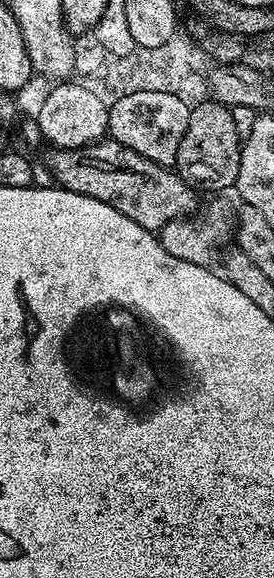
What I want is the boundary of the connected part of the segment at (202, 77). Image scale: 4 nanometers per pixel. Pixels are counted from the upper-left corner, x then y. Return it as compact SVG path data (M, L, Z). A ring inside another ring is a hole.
M170 32L164 45L154 48L154 53L159 53L159 63L155 61L155 67L149 67L153 63L147 62L147 50L138 47L130 54L110 53L99 43L91 33L86 33L76 40L75 69L72 82L90 91L99 101L111 105L128 94L141 92L165 92L179 97L191 107L195 104L214 102L221 103L221 95L213 91L213 75L217 71L241 71L242 60L220 59L219 56L203 49L194 38L189 40L189 51L181 49L185 45L185 35L178 32Z

